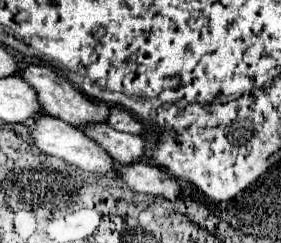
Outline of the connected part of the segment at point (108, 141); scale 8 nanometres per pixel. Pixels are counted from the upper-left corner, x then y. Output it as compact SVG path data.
M95 124L83 130L97 144L101 144L109 152L109 156L113 156L113 160L117 160L123 166L141 162L145 158L145 140L141 136L117 132L107 124Z

